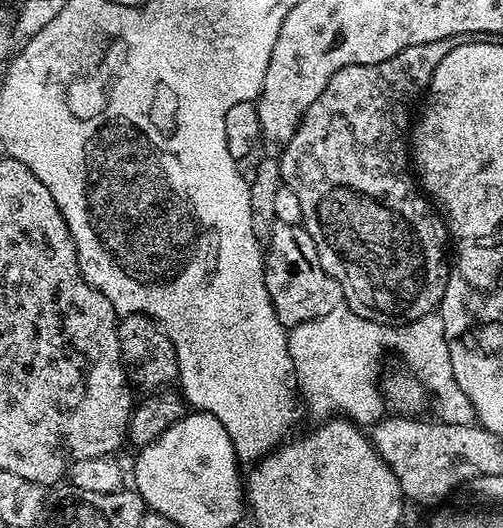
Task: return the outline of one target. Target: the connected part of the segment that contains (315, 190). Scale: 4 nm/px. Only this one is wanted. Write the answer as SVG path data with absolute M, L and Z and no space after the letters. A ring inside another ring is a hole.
M469 33L452 35L452 37L446 37L445 39L437 39L433 43L417 43L417 47L405 47L405 51L397 51L397 55L393 55L381 63L361 63L360 65L341 67L341 71L337 71L333 75L333 79L329 79L325 91L321 91L321 95L317 95L317 99L313 99L313 107L309 107L309 111L305 111L297 131L282 146L283 153L281 152L279 157L279 170L283 176L284 185L289 187L289 191L294 191L297 200L301 202L301 211L303 212L301 224L304 229L309 231L313 243L317 243L317 255L321 259L321 267L325 267L325 271L329 275L333 275L333 279L337 279L337 283L341 283L346 308L352 309L357 315L361 315L361 319L369 319L382 325L407 325L410 321L421 319L421 315L436 312L441 299L445 295L447 274L449 272L449 253L448 250L446 253L443 248L446 245L448 248L449 234L442 216L436 212L432 202L421 192L420 186L409 168L409 130L413 124L411 104L418 97L420 100L424 96L425 90L430 86L433 75L437 71L437 67L441 67L441 59L445 59L445 55L449 55L451 49L455 49L459 45L469 45L472 40L472 34ZM355 193L380 201L385 208L392 209L403 221L355 221L355 205L351 202L355 197Z

